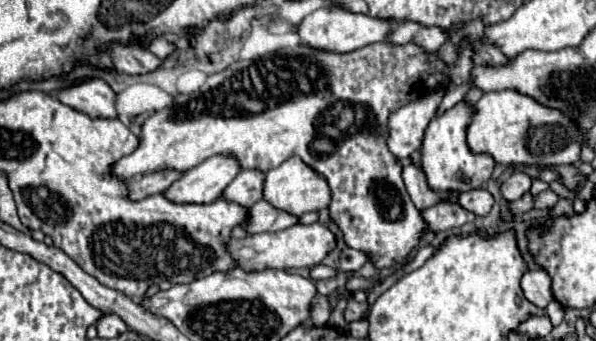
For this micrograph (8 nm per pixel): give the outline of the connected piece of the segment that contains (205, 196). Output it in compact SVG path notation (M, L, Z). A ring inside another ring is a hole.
M210 157L186 171L162 195L172 203L212 203L240 173L234 157Z

